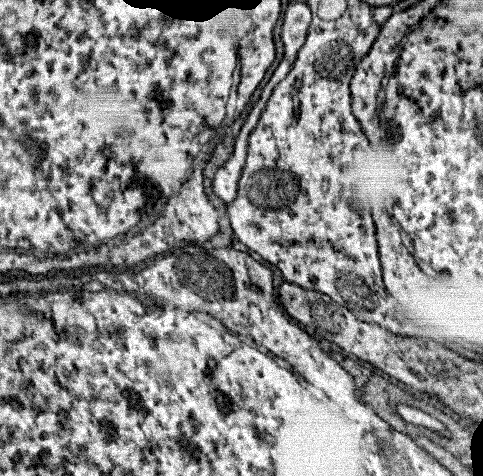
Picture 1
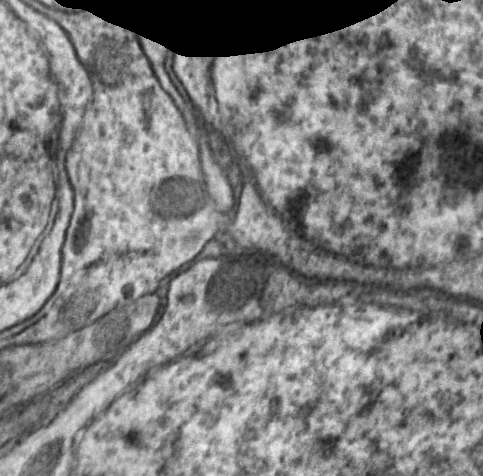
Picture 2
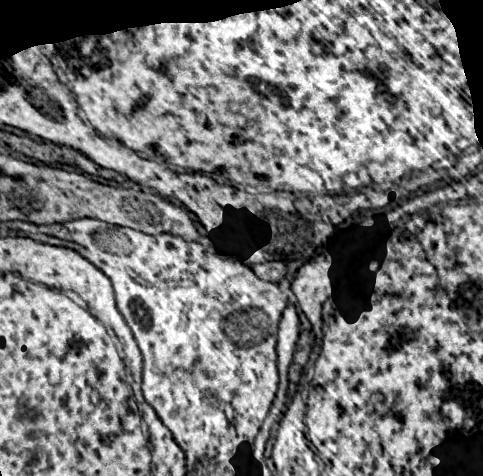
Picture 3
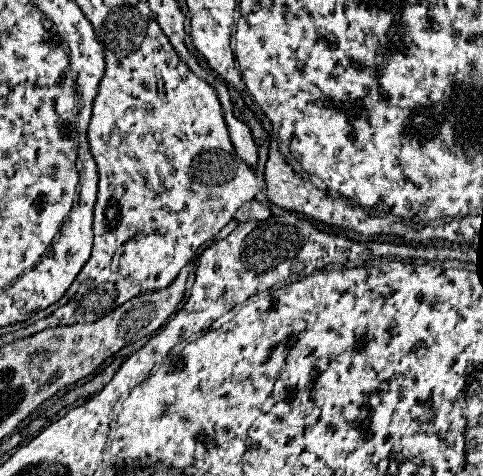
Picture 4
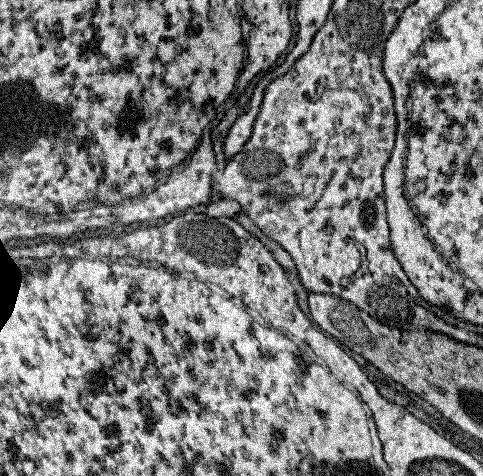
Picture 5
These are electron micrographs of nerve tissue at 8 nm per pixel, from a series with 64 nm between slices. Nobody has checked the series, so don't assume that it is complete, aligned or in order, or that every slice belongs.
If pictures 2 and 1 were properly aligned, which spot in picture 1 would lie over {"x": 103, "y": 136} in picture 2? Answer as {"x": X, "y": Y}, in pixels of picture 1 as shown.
{"x": 341, "y": 128}

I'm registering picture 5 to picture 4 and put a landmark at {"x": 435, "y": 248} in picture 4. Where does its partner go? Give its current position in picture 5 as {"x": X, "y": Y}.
{"x": 47, "y": 248}

